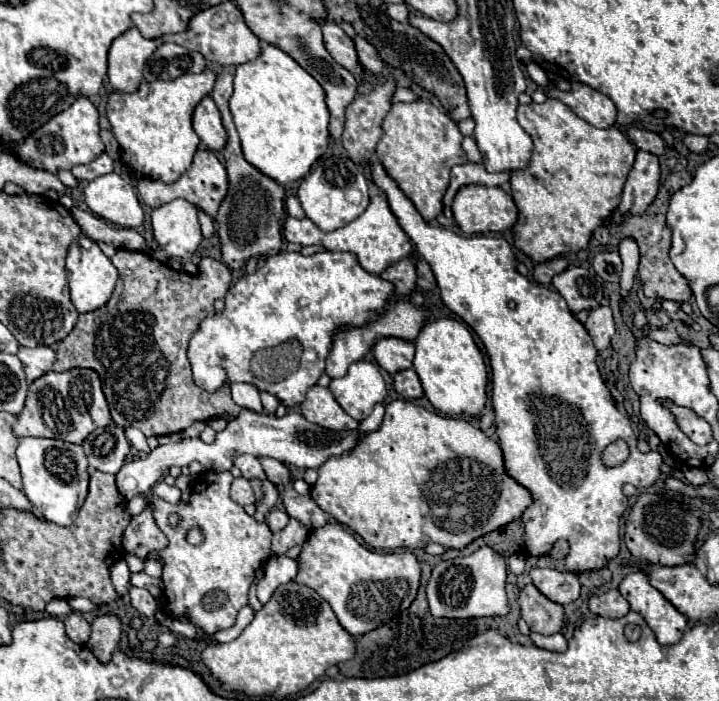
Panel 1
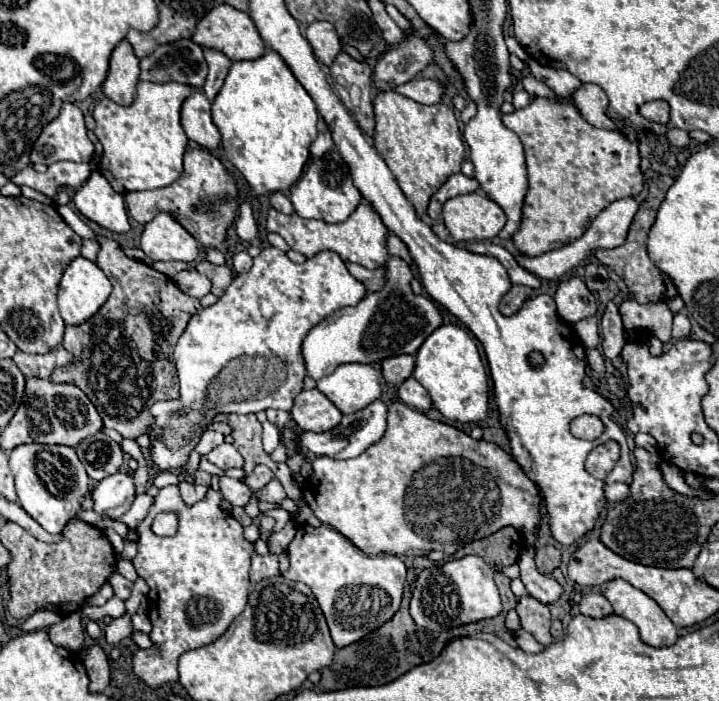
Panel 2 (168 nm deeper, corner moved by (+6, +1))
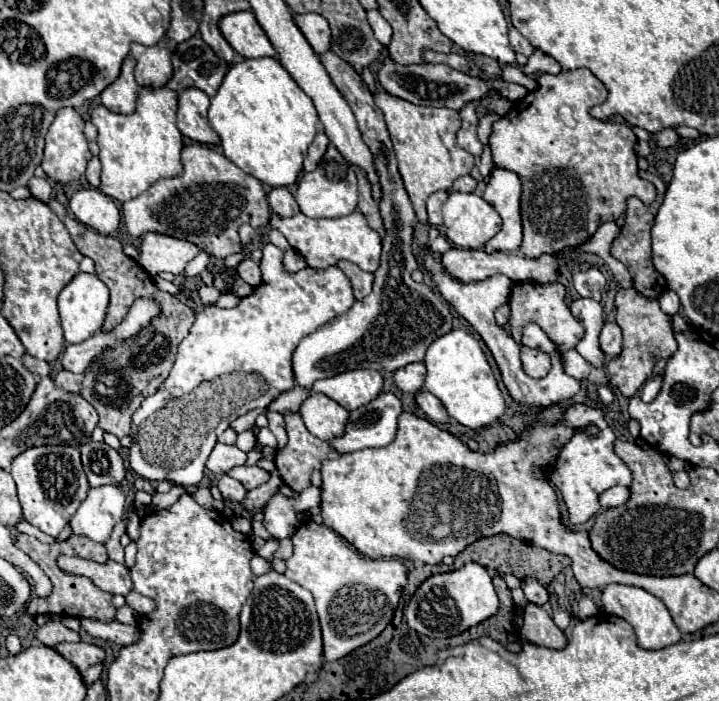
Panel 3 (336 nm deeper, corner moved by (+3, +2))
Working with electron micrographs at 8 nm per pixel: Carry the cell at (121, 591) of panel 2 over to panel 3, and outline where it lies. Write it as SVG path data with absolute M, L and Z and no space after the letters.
M58 556L58 568L66 574L78 574L90 578L100 590L110 594L122 594L126 596L132 590L132 578L124 564L118 564L114 560L108 560L104 564L98 564L94 560L78 558L78 556Z

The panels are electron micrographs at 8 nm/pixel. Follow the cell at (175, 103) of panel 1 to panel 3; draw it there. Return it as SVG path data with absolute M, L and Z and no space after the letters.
M140 88L138 108L134 114L114 114L104 106L96 106L90 114L94 126L98 128L98 146L100 146L100 186L98 190L118 202L126 202L146 192L156 180L172 178L182 174L180 152L182 152L182 134L176 128L176 108L178 94L170 88Z

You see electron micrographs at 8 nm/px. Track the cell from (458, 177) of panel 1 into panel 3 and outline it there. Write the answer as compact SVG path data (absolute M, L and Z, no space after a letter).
M434 192L428 198L428 222L434 226L442 226L442 204L446 202L448 192Z

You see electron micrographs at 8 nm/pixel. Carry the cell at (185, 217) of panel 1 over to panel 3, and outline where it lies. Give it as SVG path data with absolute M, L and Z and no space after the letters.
M148 232L142 236L138 264L150 276L156 276L160 272L170 272L178 276L184 272L186 264L198 254L200 254L200 248L196 248L192 242Z

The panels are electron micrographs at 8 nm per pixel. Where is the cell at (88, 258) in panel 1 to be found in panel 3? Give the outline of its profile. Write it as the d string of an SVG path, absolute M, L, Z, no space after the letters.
M76 274L70 284L64 286L64 290L58 296L58 312L62 318L62 330L64 340L68 344L80 344L102 330L104 318L108 308L108 288L96 274Z

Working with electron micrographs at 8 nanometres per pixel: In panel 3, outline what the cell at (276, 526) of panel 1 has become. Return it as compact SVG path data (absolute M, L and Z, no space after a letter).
M314 486L306 488L296 498L288 498L280 490L276 490L264 506L262 524L274 538L284 540L296 532L300 524L298 514L308 508L318 508L318 506L320 506L320 490Z

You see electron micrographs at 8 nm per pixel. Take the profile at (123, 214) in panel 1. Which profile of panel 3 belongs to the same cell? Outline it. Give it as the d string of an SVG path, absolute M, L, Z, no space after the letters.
M96 188L74 192L68 206L78 222L96 230L102 236L112 234L120 226L118 206L112 198L104 196Z

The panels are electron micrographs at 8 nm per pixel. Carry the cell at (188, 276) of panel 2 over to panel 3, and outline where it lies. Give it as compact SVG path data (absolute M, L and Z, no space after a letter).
M200 282L200 286L198 286L198 296L200 296L202 304L206 304L206 306L212 306L212 304L216 304L216 302L218 302L218 298L220 298L220 292L216 292L216 288L212 288L212 286L206 286L204 282Z

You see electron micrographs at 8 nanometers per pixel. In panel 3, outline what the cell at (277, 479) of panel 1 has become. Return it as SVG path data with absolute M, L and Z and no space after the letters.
M236 466L228 472L228 476L236 478L246 490L254 490L260 484L270 480L270 474L258 466Z

